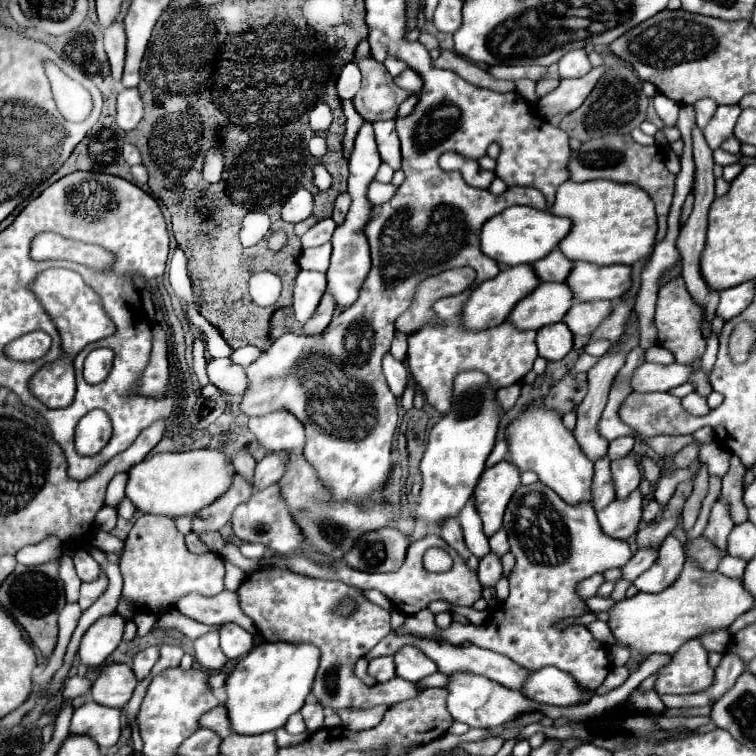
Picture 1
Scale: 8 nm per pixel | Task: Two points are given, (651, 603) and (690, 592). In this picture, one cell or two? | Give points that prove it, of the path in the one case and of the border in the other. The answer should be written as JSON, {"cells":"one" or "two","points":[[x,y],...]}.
{"cells":"one","points":[[670,606]]}

